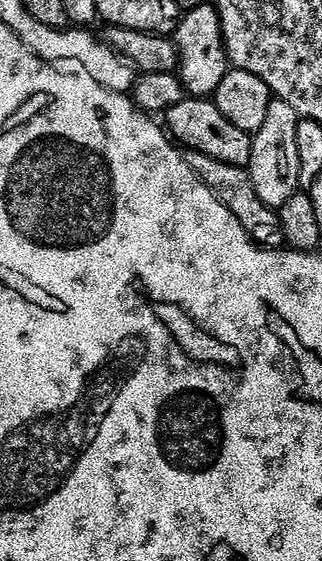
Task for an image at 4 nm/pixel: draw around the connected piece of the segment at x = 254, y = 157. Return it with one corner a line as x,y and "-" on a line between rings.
273,99
266,111
266,123
252,137
252,154
246,172
258,199
279,211
282,203
301,188
298,139
296,138
296,112
288,103

